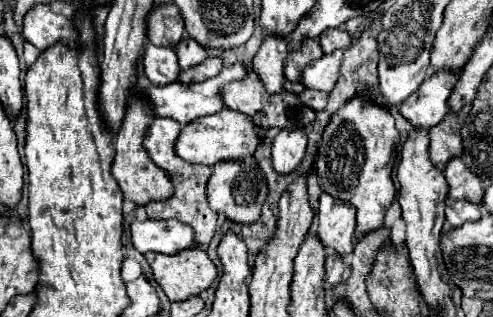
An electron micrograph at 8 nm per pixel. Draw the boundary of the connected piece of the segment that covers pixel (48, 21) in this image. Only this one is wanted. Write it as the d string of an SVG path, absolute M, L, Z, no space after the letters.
M36 4L26 16L24 16L24 38L32 42L38 50L46 50L54 46L56 42L62 42L68 48L76 48L76 26L72 18L66 18L62 14L54 14L50 6Z

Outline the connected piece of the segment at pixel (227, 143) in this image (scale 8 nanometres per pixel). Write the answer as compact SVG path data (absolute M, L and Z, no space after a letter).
M220 110L210 116L202 116L192 120L180 130L180 136L176 140L176 154L188 162L188 164L204 164L204 166L214 166L220 160L242 160L242 158L252 158L256 146L260 144L260 138L254 132L252 120L248 120L244 114L236 110Z

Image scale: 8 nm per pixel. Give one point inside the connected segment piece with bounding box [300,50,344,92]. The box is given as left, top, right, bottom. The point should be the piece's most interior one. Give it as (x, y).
(320, 75)

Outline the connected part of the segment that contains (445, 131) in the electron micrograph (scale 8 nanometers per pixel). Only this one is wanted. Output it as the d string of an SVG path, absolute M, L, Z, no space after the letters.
M464 104L460 112L448 112L444 120L432 126L430 132L430 160L438 166L446 164L454 156L462 156L462 140L460 140L460 124L464 124L470 112L470 104Z

